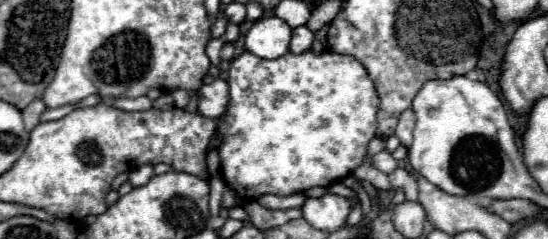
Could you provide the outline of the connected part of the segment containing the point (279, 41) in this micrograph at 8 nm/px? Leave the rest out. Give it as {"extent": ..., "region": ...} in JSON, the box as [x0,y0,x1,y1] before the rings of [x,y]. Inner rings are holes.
{"extent":[244,16,292,58],"region":[[[266,16],[252,24],[244,42],[246,50],[262,58],[280,58],[288,52],[292,38],[290,26],[278,16]]]}

